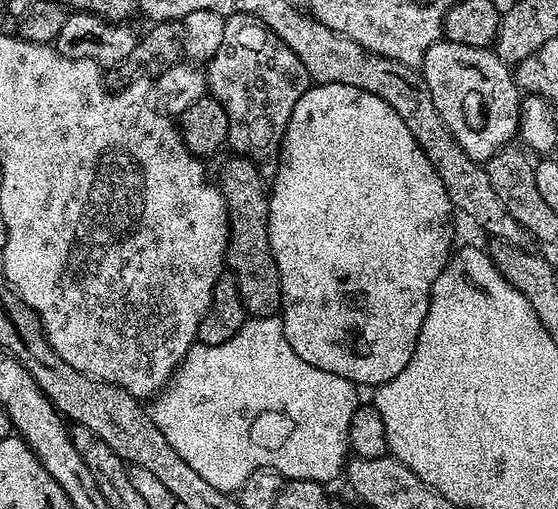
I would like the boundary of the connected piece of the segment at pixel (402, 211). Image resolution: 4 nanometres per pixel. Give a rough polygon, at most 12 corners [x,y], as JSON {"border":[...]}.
{"border":[[298,98],[270,184],[286,342],[398,377],[454,251],[410,126]]}

